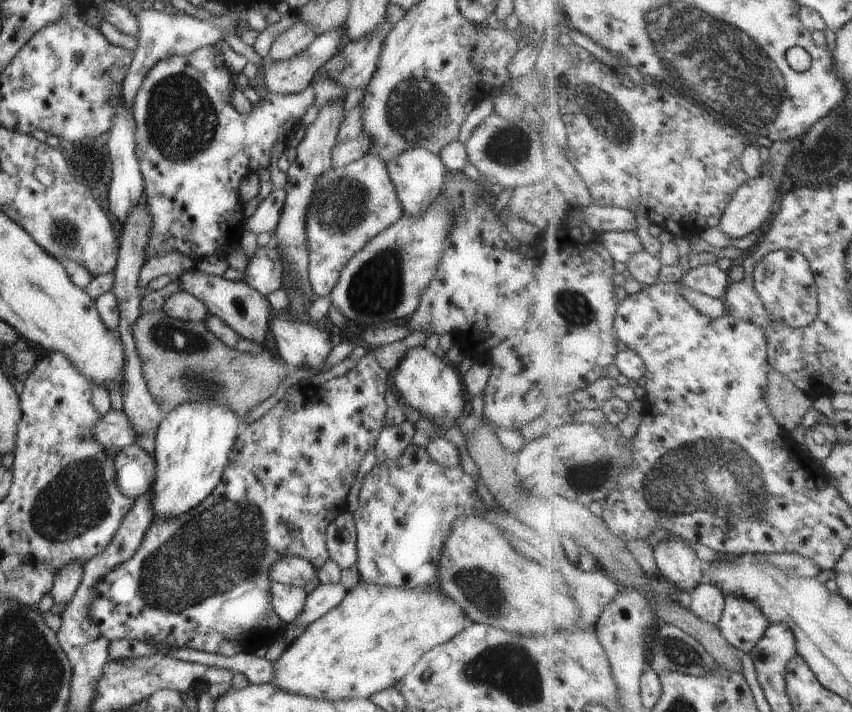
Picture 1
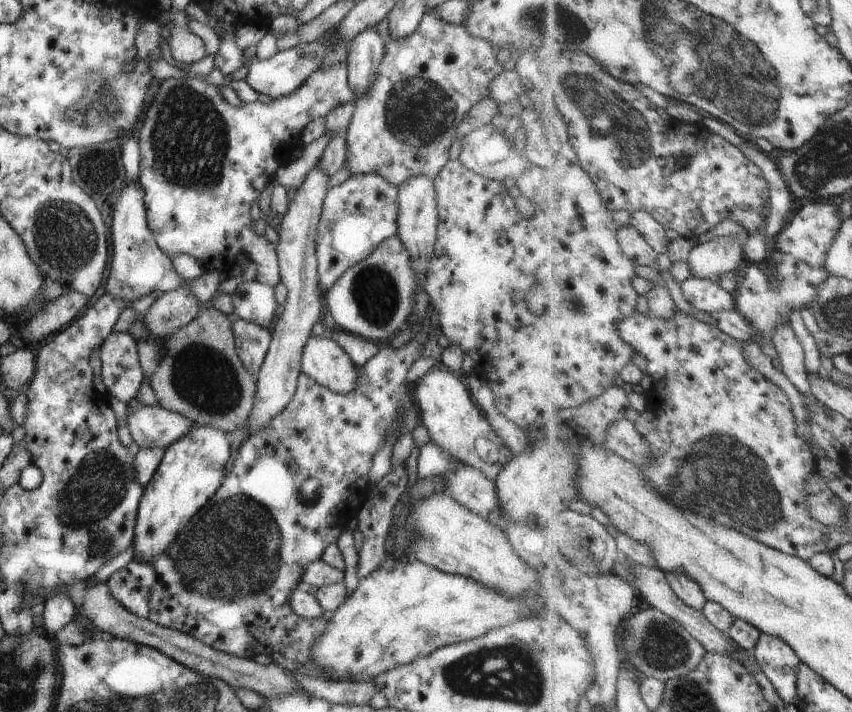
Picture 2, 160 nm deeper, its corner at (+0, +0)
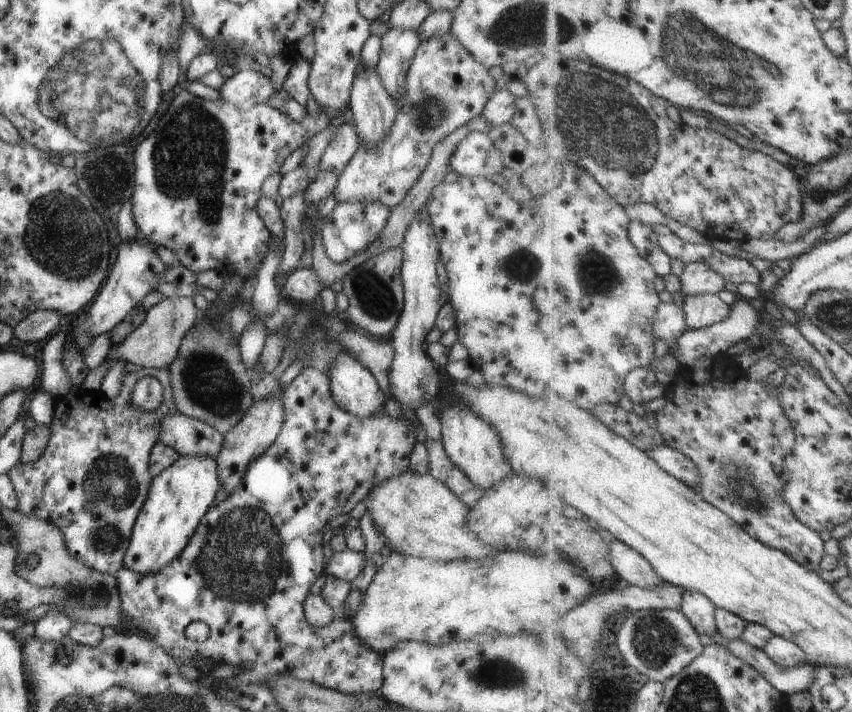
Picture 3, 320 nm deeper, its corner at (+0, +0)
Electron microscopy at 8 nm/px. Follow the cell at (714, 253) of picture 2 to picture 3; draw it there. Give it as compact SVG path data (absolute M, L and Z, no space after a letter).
M691 263L685 266L679 276L682 289L678 299L697 295L717 295L725 288L725 279L705 263Z

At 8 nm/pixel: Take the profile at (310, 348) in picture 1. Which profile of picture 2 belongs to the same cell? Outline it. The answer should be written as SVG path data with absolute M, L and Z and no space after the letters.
M326 334L306 340L302 348L300 372L317 384L342 395L353 390L356 384L354 363Z

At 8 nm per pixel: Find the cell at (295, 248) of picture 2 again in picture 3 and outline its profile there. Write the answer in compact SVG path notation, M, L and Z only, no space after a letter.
M280 392L272 399L254 402L241 420L223 435L223 442L216 456L217 476L223 490L231 493L239 485L249 463L265 452L274 438L279 434L283 422L283 407L280 403Z

